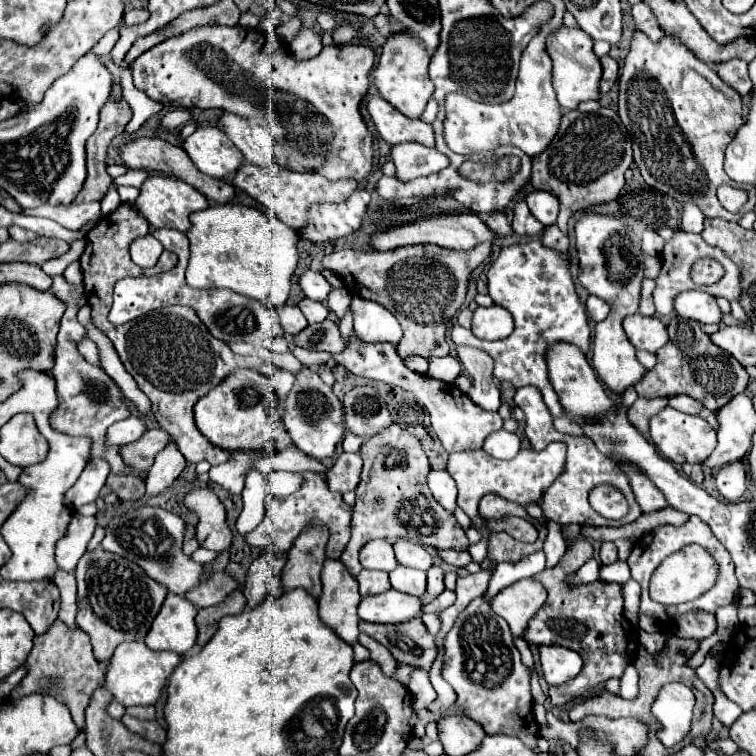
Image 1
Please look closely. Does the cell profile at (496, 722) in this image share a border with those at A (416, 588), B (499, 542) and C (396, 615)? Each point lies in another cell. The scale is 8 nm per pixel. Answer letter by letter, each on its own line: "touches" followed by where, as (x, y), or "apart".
A: apart
B: touches (516, 560)
C: apart

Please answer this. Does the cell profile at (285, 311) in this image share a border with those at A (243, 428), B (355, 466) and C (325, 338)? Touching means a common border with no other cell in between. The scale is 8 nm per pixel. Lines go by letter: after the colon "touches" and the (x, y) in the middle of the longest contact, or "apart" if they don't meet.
A: apart
B: apart
C: touches (300, 331)

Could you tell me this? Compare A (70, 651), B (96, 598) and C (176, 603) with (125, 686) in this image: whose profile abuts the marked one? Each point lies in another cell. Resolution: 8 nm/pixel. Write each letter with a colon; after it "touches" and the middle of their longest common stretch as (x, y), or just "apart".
A: touches (104, 677)
B: touches (118, 645)
C: touches (162, 650)

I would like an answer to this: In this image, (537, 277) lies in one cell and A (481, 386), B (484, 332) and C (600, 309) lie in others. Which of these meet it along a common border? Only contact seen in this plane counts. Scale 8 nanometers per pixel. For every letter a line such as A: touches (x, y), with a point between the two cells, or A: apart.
A: touches (483, 351)
B: touches (504, 337)
C: touches (588, 315)

